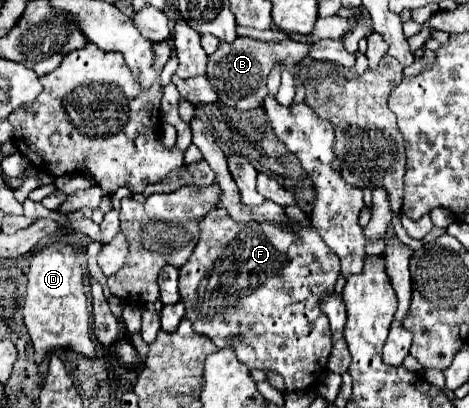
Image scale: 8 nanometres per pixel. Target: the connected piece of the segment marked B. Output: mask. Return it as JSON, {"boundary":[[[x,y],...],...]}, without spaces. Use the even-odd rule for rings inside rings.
{"boundary":[[[240,36],[232,44],[220,42],[218,50],[208,60],[212,88],[216,90],[218,98],[222,102],[226,102],[228,106],[234,106],[238,110],[252,110],[252,108],[260,106],[264,100],[264,86],[266,86],[270,68],[276,62],[276,56],[280,56],[280,60],[284,60],[284,64],[296,66],[308,56],[310,48],[312,48],[312,44],[302,44],[302,42],[294,42],[294,40],[260,42],[260,40],[244,38],[244,36]]]}

